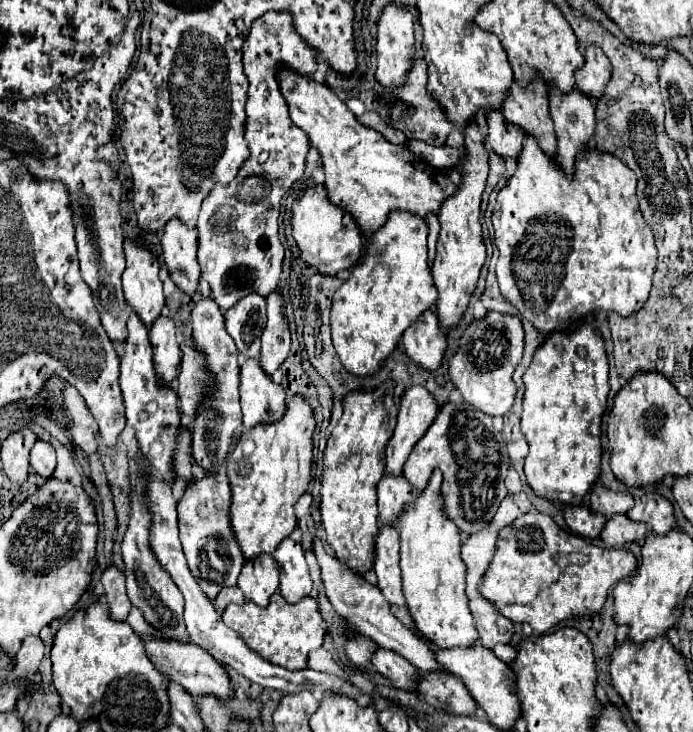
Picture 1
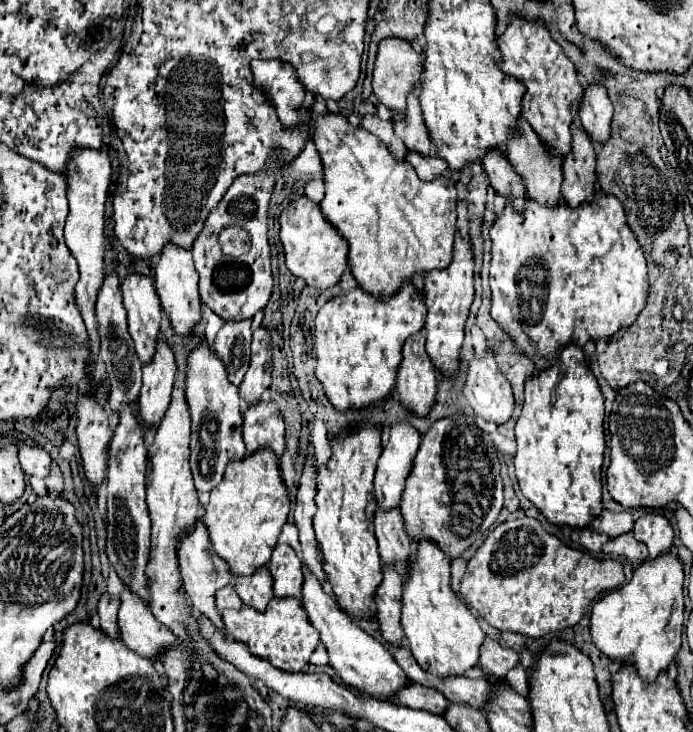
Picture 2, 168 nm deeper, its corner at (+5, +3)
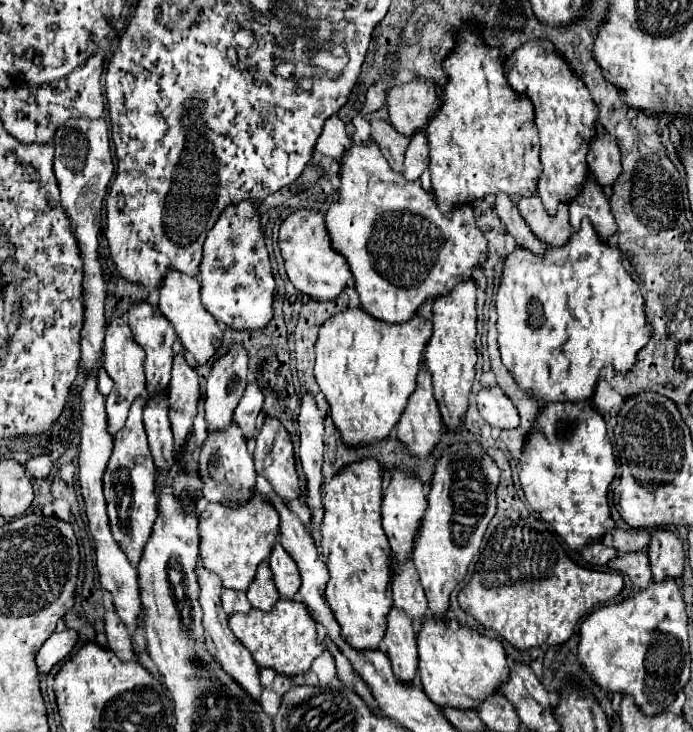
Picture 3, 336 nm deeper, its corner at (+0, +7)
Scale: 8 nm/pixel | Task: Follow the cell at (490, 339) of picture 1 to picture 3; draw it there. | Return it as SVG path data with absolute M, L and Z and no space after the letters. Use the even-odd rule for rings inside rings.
M500 385L482 387L476 395L476 405L484 421L498 429L514 429L518 427L518 411L514 403L506 397Z

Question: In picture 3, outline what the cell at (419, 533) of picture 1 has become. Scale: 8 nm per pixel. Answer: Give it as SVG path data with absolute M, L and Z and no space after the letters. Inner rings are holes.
M426 615L426 619L422 619L416 645L420 657L418 671L422 689L430 697L430 701L440 707L476 709L484 697L492 695L500 687L500 683L508 679L510 669L502 643L474 631L468 625Z

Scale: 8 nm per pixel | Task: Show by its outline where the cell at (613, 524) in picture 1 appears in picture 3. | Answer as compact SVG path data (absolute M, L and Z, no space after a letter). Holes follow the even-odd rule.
M632 551L632 553L620 553L616 559L608 563L612 569L630 575L634 589L644 589L652 581L652 571L650 571L650 561L646 551Z

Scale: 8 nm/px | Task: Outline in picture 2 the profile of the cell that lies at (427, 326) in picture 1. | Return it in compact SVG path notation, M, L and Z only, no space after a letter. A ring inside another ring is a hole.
M419 331L409 337L403 347L403 361L397 375L397 399L399 403L417 417L427 417L435 405L437 391L437 369L425 353L425 335Z

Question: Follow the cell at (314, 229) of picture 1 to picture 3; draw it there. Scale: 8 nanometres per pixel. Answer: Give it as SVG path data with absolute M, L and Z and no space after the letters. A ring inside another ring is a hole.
M298 209L292 215L288 215L280 225L278 245L286 263L288 279L300 293L310 295L312 299L336 299L352 279L344 255L340 255L330 243L324 215L316 209Z

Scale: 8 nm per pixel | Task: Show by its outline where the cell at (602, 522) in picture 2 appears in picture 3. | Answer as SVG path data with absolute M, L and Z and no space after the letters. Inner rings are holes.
M614 527L602 537L602 543L618 549L620 553L628 553L628 551L646 549L648 539L650 539L650 535L648 535L646 529L620 529L620 527Z

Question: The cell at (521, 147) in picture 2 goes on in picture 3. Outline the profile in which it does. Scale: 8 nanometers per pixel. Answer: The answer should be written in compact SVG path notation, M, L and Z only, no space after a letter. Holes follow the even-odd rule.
M532 191L530 195L522 195L518 201L520 213L524 215L526 223L532 227L532 231L546 243L566 243L568 235L572 235L572 225L568 221L568 203L560 201L556 215L550 215L540 199L538 191Z

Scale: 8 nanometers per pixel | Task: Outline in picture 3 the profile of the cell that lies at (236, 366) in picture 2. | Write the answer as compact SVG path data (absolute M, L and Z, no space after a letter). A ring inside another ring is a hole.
M232 343L228 353L214 361L206 385L206 423L226 427L242 399L248 375L248 351L242 343Z

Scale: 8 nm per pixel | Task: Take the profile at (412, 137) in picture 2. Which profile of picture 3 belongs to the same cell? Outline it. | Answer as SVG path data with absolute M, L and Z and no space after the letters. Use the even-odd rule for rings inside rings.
M420 129L410 137L410 145L406 151L406 163L404 163L404 177L408 181L418 181L422 171L428 167L428 139L426 133Z

